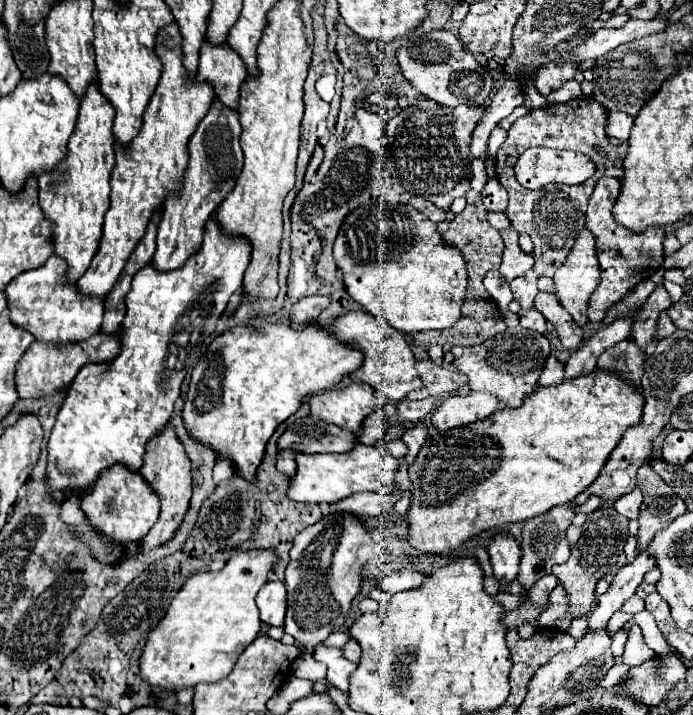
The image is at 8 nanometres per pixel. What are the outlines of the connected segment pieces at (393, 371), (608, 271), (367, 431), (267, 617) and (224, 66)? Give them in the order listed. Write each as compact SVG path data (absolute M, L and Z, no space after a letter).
M366 310L358 312L346 312L338 316L332 324L332 330L338 340L342 340L348 348L360 350L364 354L364 364L352 374L358 382L368 382L376 390L380 390L390 402L400 402L406 398L410 390L420 390L422 382L416 372L416 360L410 352L410 346L406 344L406 338L392 328L384 318L374 316Z
M598 178L594 192L588 200L588 210L586 210L586 226L594 232L596 244L598 244L598 260L600 260L600 286L590 298L588 306L588 318L592 322L602 322L608 308L618 304L638 282L648 280L664 260L662 252L662 240L664 240L664 230L662 228L648 228L644 236L630 236L626 228L620 228L620 224L614 222L612 218L612 208L616 204L620 192L620 180L618 178Z
M376 410L372 412L364 424L362 424L362 430L358 434L358 440L364 442L364 444L378 444L384 436L384 432L388 430L388 416L382 412L382 410Z
M270 582L266 584L258 596L256 606L260 610L260 620L270 626L284 626L286 614L286 588L284 582Z
M202 44L196 78L212 86L218 102L230 110L238 110L238 90L246 78L246 66L242 66L242 58L228 44L218 48Z

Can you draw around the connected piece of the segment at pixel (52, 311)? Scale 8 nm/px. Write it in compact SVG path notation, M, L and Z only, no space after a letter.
M50 256L42 268L16 276L6 286L6 300L10 308L10 322L30 332L38 342L56 348L66 344L80 344L100 330L104 300L86 300L78 296L76 286L66 284L66 262Z

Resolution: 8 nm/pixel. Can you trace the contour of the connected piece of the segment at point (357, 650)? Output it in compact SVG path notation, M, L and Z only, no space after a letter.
M350 638L342 650L344 650L344 656L346 656L348 660L352 660L352 662L356 662L356 664L360 662L362 648L360 648L360 644L358 644L358 642L354 642L354 638Z

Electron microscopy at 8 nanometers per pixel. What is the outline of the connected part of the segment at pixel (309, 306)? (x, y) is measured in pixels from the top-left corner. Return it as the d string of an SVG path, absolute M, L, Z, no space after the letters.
M306 296L298 300L290 310L290 322L292 324L310 324L310 320L316 320L322 310L330 306L330 296Z

